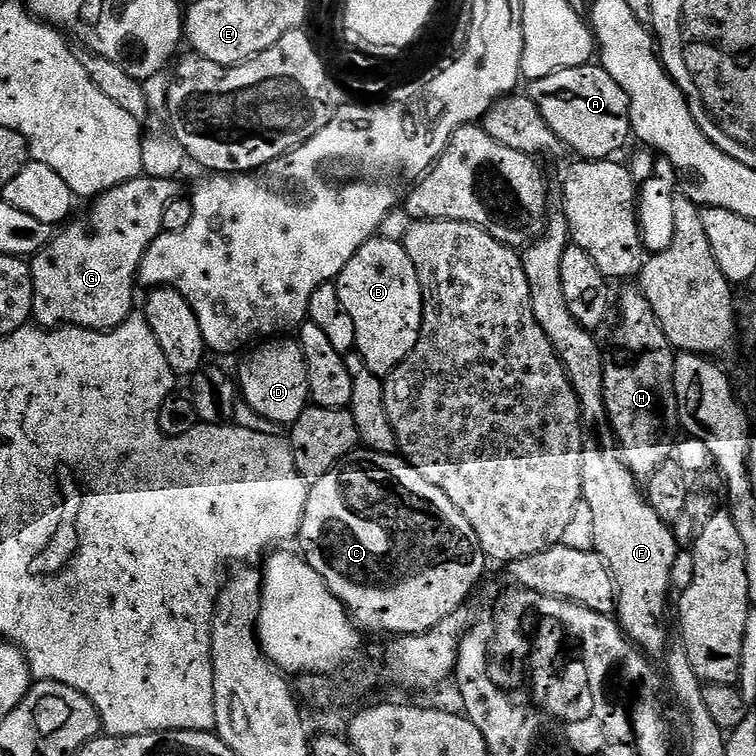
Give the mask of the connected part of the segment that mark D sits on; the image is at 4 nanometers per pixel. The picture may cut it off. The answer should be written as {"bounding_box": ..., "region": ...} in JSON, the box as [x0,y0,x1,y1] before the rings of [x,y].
{"bounding_box":[238,338,310,426],"region":[[[268,338],[257,343],[241,362],[238,375],[238,392],[243,403],[262,418],[281,426],[295,424],[310,404],[304,355],[299,343],[288,339],[292,338]]]}

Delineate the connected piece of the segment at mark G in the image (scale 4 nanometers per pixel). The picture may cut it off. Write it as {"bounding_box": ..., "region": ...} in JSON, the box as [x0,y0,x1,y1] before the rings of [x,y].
{"bounding_box":[30,174,181,332],"region":[[[145,174],[134,177],[130,182],[122,182],[118,186],[114,186],[110,190],[100,193],[91,201],[92,209],[85,214],[81,220],[73,219],[71,222],[65,223],[59,229],[60,232],[36,257],[31,257],[30,263],[32,266],[32,281],[34,282],[34,302],[32,303],[32,320],[41,328],[59,328],[61,326],[71,326],[73,328],[89,328],[95,332],[108,332],[111,328],[118,327],[123,320],[127,320],[133,315],[132,295],[138,289],[137,276],[140,271],[140,263],[144,257],[144,252],[156,241],[162,234],[160,231],[160,223],[162,222],[162,210],[170,202],[181,199],[179,179],[166,179],[150,177]]]}

